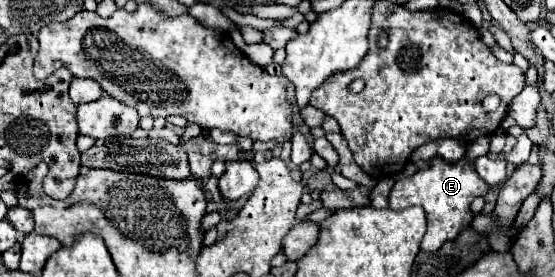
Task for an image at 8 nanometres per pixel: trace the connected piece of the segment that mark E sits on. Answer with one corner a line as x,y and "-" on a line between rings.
436,156
430,160
428,168
418,170
414,176
396,180
396,184
390,190
390,208
392,210
402,210
406,206
422,206
426,210
428,218
428,230
422,240
422,250
426,252
436,252
446,240
456,238
464,228
470,226
472,214
470,214
470,204
476,196
484,196
490,190
490,186
478,176
474,166
462,158
458,162
446,162
444,158

